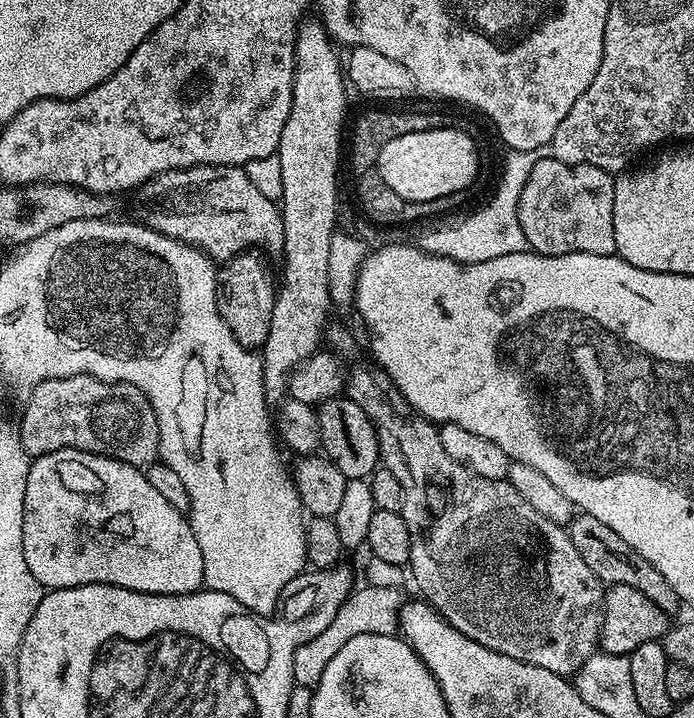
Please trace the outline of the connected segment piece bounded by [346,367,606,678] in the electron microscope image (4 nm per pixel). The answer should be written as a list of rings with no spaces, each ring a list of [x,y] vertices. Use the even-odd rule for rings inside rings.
[[[356,368],[353,372],[347,373],[346,395],[348,399],[358,402],[358,406],[362,406],[362,410],[366,410],[366,414],[371,418],[372,425],[378,434],[380,464],[388,468],[390,474],[395,474],[398,477],[398,482],[402,482],[403,488],[406,489],[406,506],[402,515],[410,532],[408,564],[410,569],[412,568],[412,576],[416,579],[417,586],[424,591],[423,599],[444,617],[444,621],[450,626],[454,626],[454,630],[466,634],[466,638],[478,642],[498,654],[506,654],[510,658],[518,658],[527,664],[542,666],[542,670],[550,670],[565,678],[575,677],[587,659],[597,651],[600,642],[602,601],[606,588],[600,577],[594,574],[594,570],[590,570],[590,566],[586,566],[586,558],[582,558],[582,554],[578,554],[569,529],[563,524],[550,522],[550,518],[545,518],[543,514],[538,514],[538,510],[534,510],[534,506],[530,506],[530,502],[526,502],[526,498],[522,498],[522,494],[518,494],[518,490],[514,490],[514,486],[508,483],[507,479],[482,478],[482,474],[474,474],[466,465],[459,464],[454,458],[450,458],[450,454],[446,454],[446,449],[442,446],[440,428],[432,421],[427,420],[425,416],[419,416],[408,405],[406,398],[400,393],[398,386],[394,386],[394,382],[389,376],[382,370],[372,368]]]

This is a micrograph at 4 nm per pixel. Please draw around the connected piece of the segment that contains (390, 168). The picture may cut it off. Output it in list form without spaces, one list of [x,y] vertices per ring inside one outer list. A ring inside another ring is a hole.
[[[459,127],[439,128],[422,130],[418,134],[402,134],[402,138],[393,138],[392,141],[386,142],[386,146],[382,146],[382,154],[378,158],[375,170],[380,173],[386,187],[400,194],[402,199],[414,203],[422,203],[454,194],[455,191],[471,189],[472,179],[480,168],[480,156],[476,153],[475,142],[466,133],[460,131]]]

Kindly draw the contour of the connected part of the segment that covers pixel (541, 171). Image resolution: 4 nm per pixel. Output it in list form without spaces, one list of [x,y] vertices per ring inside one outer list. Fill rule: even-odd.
[[[551,158],[537,159],[520,195],[518,218],[528,248],[544,256],[562,254],[616,255],[614,242],[613,173],[589,164],[567,164]]]

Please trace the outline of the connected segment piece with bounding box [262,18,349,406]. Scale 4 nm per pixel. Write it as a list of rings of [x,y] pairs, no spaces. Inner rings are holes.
[[[308,18],[300,25],[300,32],[296,36],[296,74],[294,76],[294,94],[292,95],[292,106],[290,108],[290,118],[282,130],[280,147],[278,155],[280,158],[280,170],[278,179],[280,179],[280,196],[282,201],[282,215],[284,217],[284,247],[282,257],[284,256],[284,285],[279,285],[276,301],[274,302],[274,314],[270,318],[270,334],[266,334],[266,342],[262,349],[262,359],[264,362],[264,396],[269,400],[271,405],[279,405],[281,401],[289,395],[288,377],[300,367],[304,361],[310,359],[315,352],[321,347],[322,341],[326,336],[326,325],[328,320],[328,300],[330,304],[330,242],[332,237],[338,231],[336,225],[336,179],[340,176],[340,143],[346,140],[346,124],[344,128],[344,115],[348,112],[348,92],[346,87],[346,68],[342,63],[342,56],[339,56],[337,45],[328,34],[328,29],[319,19]]]

